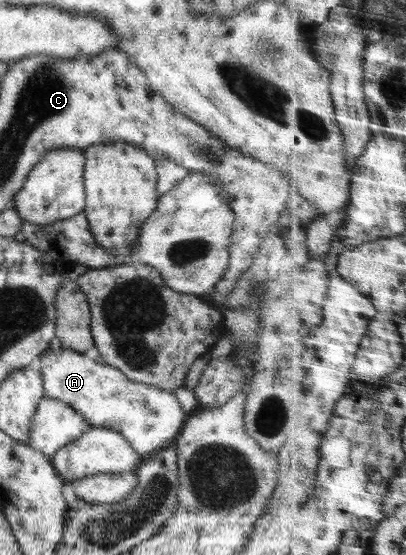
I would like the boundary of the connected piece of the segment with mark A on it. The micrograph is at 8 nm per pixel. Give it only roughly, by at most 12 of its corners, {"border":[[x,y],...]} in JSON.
{"border":[[47,348],[45,397],[123,434],[140,458],[172,444],[173,393],[85,353]]}

